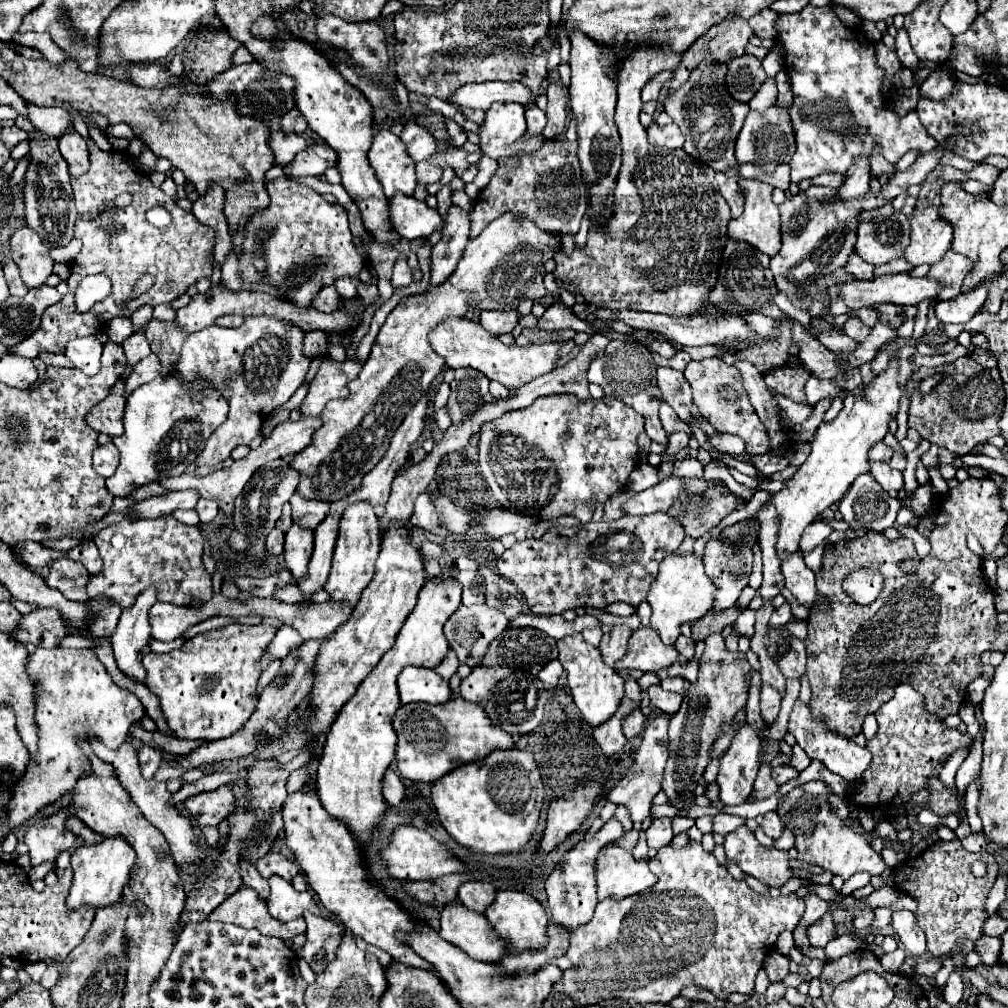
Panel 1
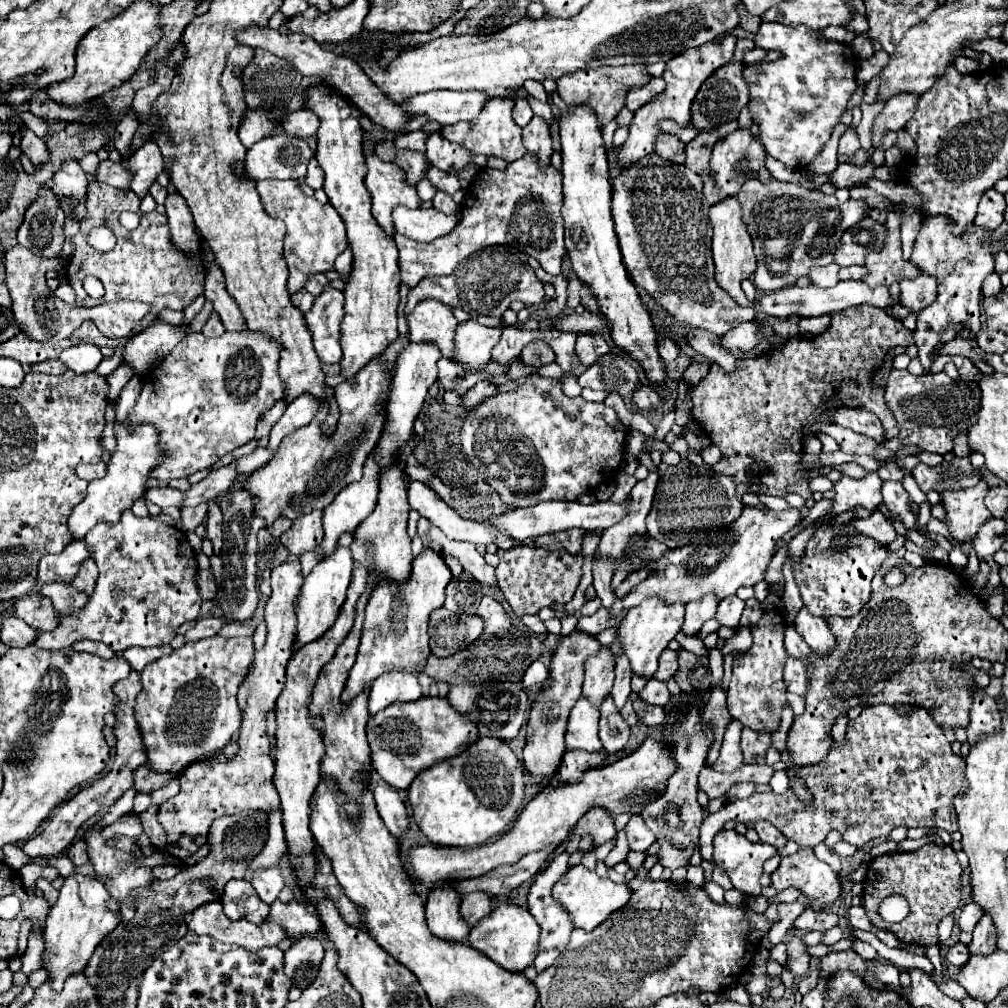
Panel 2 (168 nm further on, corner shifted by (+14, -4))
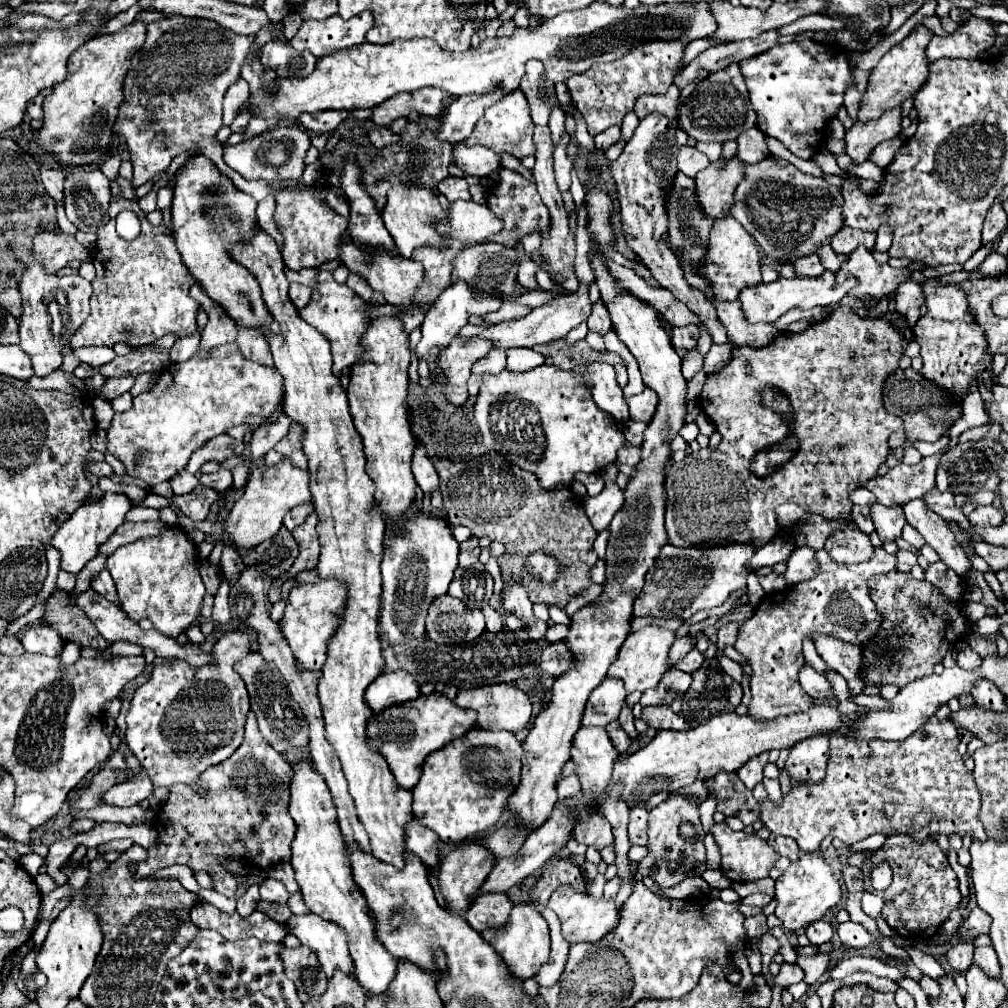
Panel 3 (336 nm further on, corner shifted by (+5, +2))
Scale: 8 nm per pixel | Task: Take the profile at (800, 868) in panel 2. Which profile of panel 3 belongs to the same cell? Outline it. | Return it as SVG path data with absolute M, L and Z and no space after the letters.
M802 854L800 860L792 862L790 868L776 880L774 900L778 902L778 906L774 914L782 920L786 930L796 932L800 928L806 928L810 922L820 920L826 914L826 910L840 902L840 898L842 898L840 880L834 876L828 862L818 854Z

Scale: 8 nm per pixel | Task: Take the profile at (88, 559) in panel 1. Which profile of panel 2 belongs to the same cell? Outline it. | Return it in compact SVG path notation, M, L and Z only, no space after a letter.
M89 558L89 560L85 560L85 562L79 566L79 572L77 572L77 576L73 578L71 586L75 586L79 592L91 594L91 592L93 592L93 586L95 586L95 580L97 580L97 566L95 566L95 562Z

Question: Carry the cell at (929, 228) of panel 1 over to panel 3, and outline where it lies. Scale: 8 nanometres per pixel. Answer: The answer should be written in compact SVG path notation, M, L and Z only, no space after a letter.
M858 246L854 252L848 254L848 258L842 262L840 270L836 272L836 282L842 284L848 276L858 280L858 286L848 292L848 296L860 300L860 302L878 302L888 292L894 292L902 282L910 278L910 270L902 268L896 270L890 264L878 264L866 248Z

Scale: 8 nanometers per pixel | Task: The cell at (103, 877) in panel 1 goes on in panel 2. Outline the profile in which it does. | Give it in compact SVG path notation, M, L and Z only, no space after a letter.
M73 872L65 878L63 888L59 890L59 900L51 906L45 926L45 952L43 952L43 968L49 972L49 978L53 982L53 990L61 990L67 976L81 972L93 950L101 944L101 940L113 932L119 924L119 914L109 910L107 902L111 900L111 894L107 890L109 878L97 878L97 876L85 876Z

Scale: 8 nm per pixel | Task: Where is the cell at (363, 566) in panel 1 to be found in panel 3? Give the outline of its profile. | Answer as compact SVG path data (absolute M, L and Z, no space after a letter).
M320 580L316 584L294 586L286 598L286 608L280 618L280 630L292 648L292 654L300 670L320 670L326 662L326 644L338 626L342 612L342 600L346 600L346 588L340 580Z

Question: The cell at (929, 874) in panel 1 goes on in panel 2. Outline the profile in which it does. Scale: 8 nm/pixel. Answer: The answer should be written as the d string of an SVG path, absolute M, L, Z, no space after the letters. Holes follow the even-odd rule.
M929 842L915 852L893 852L877 856L869 862L867 876L863 880L863 908L867 910L873 926L893 932L903 944L937 944L937 924L961 906L961 874L963 868L957 862L955 850L937 842ZM889 896L903 896L909 902L911 912L897 924L885 922L879 916L879 904Z

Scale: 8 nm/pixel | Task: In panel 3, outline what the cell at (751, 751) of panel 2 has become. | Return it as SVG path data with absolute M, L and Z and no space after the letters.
M762 754L762 756L756 756L754 760L748 760L736 774L738 774L738 778L744 782L744 786L746 788L754 788L756 784L760 784L762 782L762 770L764 770L764 766L766 766L766 762L768 762L768 754Z

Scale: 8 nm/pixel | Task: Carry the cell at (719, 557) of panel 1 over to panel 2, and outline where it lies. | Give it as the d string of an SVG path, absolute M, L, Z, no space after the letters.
M707 594L701 600L689 602L685 612L685 624L681 630L687 636L695 636L701 630L701 626L715 616L717 608L719 608L719 598L715 594Z

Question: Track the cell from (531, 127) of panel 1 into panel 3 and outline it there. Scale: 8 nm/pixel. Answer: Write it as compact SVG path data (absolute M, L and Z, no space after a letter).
M530 60L526 64L526 74L522 78L520 90L528 98L534 124L546 126L552 106L558 102L558 98L556 98L554 82L542 78L542 74L544 74L544 64L540 60Z

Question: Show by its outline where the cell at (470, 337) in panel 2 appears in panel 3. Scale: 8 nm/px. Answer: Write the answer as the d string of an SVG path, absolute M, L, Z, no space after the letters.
M456 336L448 348L438 356L438 368L446 374L446 386L444 386L444 398L448 404L460 406L468 400L468 378L470 378L470 366L486 356L490 352L490 342L486 340L470 340Z

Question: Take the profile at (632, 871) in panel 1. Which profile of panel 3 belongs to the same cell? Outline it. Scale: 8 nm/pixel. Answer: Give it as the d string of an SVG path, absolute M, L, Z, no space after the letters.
M562 886L558 890L552 892L550 900L548 900L548 908L552 912L556 912L556 916L562 922L562 936L570 942L598 942L602 936L606 936L608 932L612 932L618 926L618 910L616 904L612 900L594 900L590 898L586 892L584 894L576 894L572 888Z

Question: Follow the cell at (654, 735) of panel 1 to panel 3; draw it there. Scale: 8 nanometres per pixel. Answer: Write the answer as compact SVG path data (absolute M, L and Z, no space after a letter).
M604 818L602 820L590 820L590 824L582 824L582 828L578 828L578 832L574 832L574 838L580 844L594 846L596 850L610 846L614 840L612 826Z

